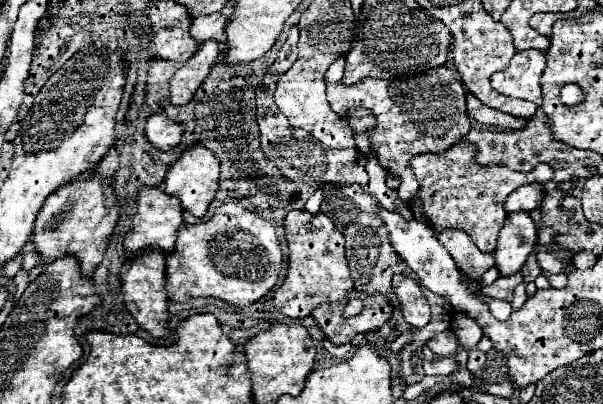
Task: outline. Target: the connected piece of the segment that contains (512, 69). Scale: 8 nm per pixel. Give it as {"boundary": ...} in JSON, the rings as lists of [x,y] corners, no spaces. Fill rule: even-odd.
{"boundary":[[[539,50],[517,52],[507,68],[491,76],[491,86],[505,96],[523,98],[541,106],[541,74],[545,70],[545,54]]]}

